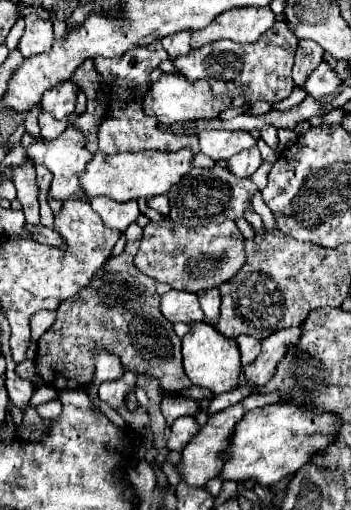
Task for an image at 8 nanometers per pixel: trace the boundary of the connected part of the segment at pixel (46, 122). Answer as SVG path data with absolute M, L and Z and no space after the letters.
M47 113L39 115L39 127L41 127L43 139L57 139L67 129L67 125L69 125L67 119L55 119L53 115L47 115Z

